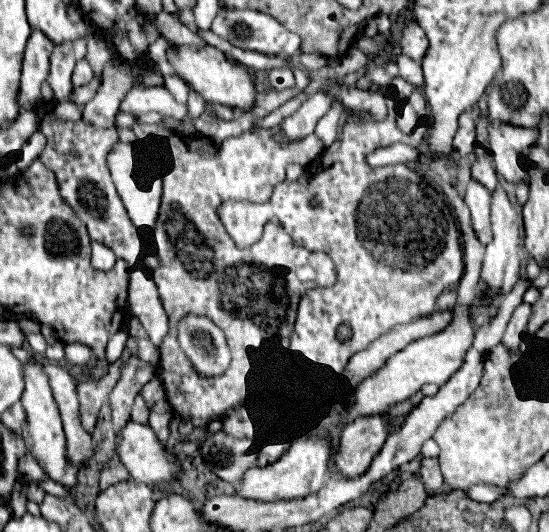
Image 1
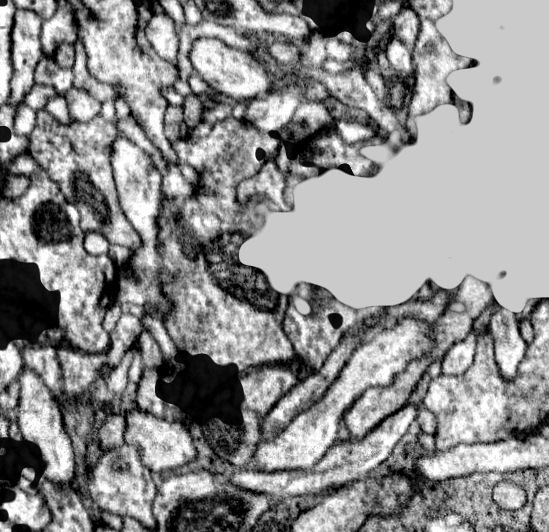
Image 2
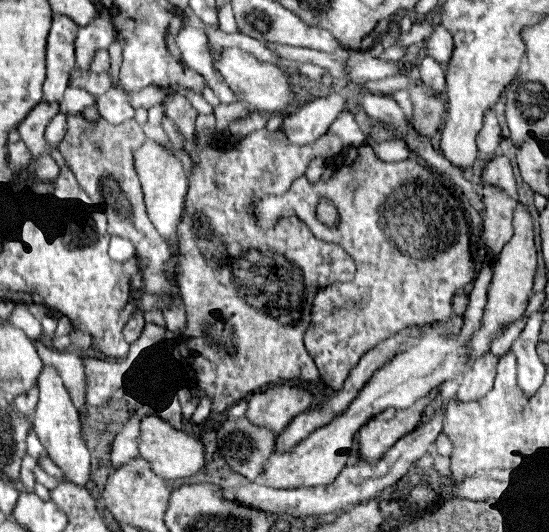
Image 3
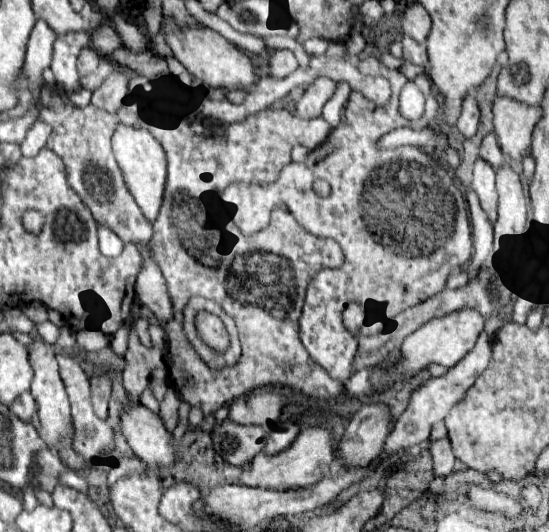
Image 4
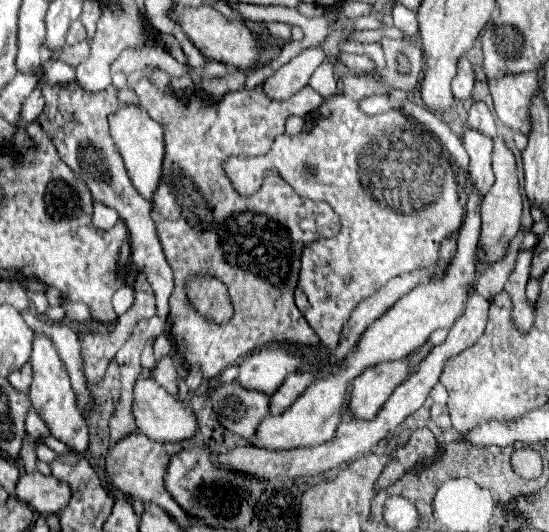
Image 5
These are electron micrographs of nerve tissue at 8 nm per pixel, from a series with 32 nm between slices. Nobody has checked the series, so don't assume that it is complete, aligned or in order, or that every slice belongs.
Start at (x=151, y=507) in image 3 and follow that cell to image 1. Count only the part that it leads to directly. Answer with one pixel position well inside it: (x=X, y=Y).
(x=124, y=509)

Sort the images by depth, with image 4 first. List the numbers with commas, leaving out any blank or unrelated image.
4, 1, 5, 3, 2

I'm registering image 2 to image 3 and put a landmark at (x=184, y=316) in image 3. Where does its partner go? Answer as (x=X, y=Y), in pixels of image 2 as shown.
(x=161, y=306)

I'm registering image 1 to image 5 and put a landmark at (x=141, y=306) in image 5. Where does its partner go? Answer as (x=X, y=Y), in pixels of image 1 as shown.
(x=135, y=349)

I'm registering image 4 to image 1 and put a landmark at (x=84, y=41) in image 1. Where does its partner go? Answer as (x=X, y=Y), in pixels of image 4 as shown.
(x=88, y=29)

